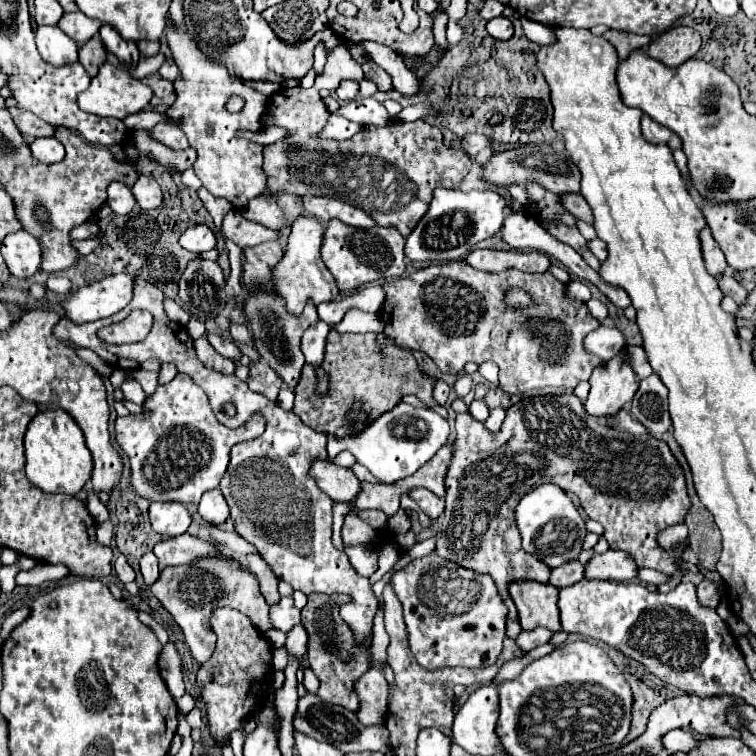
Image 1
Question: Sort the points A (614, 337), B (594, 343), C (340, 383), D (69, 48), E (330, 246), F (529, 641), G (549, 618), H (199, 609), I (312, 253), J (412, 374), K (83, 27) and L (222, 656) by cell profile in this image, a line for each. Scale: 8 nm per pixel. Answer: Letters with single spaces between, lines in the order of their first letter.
A B
C J
D
E
F
G
H
I
K
L

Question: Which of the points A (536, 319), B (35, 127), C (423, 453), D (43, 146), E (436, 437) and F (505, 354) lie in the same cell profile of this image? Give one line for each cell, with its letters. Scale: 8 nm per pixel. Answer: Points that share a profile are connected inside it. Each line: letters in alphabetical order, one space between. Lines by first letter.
A F
B
C E
D

